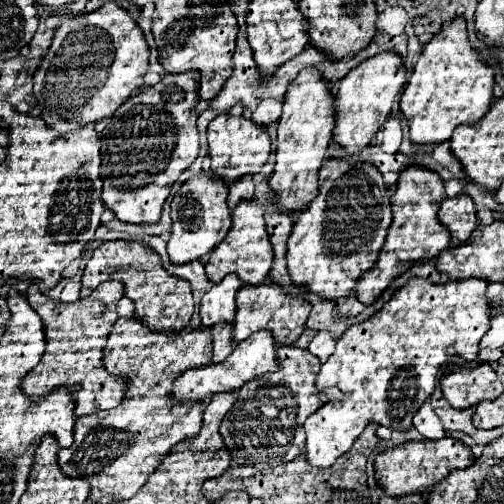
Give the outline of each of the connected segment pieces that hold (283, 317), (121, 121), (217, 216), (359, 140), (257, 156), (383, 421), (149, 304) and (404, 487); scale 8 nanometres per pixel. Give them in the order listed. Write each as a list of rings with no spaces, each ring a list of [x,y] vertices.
[[[275,282],[259,284],[259,286],[245,284],[237,292],[237,316],[233,322],[235,342],[241,342],[241,340],[249,338],[253,332],[267,328],[273,332],[277,344],[293,344],[299,338],[299,334],[303,332],[309,312],[311,312],[311,304],[305,302],[301,296],[289,294],[285,290],[285,286],[281,286],[281,284],[275,284]]]
[[[197,72],[165,74],[161,84],[133,94],[109,118],[107,132],[101,134],[101,178],[137,172],[163,172],[171,160],[193,162],[199,154],[197,132]]]
[[[211,174],[193,176],[181,184],[171,202],[173,228],[171,238],[167,242],[171,262],[183,264],[203,258],[213,250],[213,246],[217,246],[217,242],[221,242],[221,238],[225,238],[231,228],[231,210],[227,206],[227,194],[229,186],[221,178],[215,178]]]
[[[379,52],[353,68],[345,78],[337,82],[337,124],[333,130],[333,140],[345,146],[347,154],[357,154],[357,150],[367,146],[381,128],[381,124],[387,120],[395,96],[403,90],[405,82],[407,72],[403,66],[403,58],[397,52]]]
[[[217,114],[209,128],[209,158],[211,158],[211,170],[215,176],[225,178],[227,184],[233,184],[237,178],[245,174],[255,174],[261,170],[261,166],[267,162],[267,156],[271,152],[271,138],[265,126],[255,124],[251,118],[233,116],[233,114]]]
[[[411,278],[403,288],[395,290],[391,300],[385,302],[379,312],[375,312],[365,322],[349,326],[345,334],[337,340],[335,352],[321,366],[317,376],[317,386],[337,386],[343,398],[335,398],[323,404],[305,420],[303,428],[307,432],[307,460],[317,468],[331,466],[341,454],[351,448],[351,444],[369,422],[377,422],[391,430],[411,428],[415,412],[435,390],[437,370],[445,362],[449,362],[451,356],[463,356],[465,360],[477,358],[479,342],[491,326],[491,304],[487,298],[487,286],[489,282],[483,278],[447,280],[445,284],[435,284],[429,278]]]
[[[109,240],[101,242],[99,248],[93,250],[85,270],[83,270],[83,288],[81,296],[89,296],[95,286],[105,280],[121,280],[125,284],[125,296],[135,302],[135,316],[141,318],[153,330],[181,330],[189,324],[193,314],[193,292],[187,280],[171,276],[159,258],[159,254],[143,244],[131,240]]]
[[[439,438],[439,440],[409,440],[397,446],[391,446],[375,456],[375,478],[385,488],[387,494],[401,496],[411,492],[427,492],[433,484],[437,484],[451,470],[465,470],[473,462],[471,448],[455,438]]]

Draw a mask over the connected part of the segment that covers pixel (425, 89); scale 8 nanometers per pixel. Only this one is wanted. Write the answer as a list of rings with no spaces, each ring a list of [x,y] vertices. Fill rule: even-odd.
[[[465,18],[451,20],[421,50],[413,74],[401,94],[401,112],[409,120],[411,142],[433,144],[449,140],[459,124],[475,124],[493,100],[493,68],[479,60],[465,30]]]

